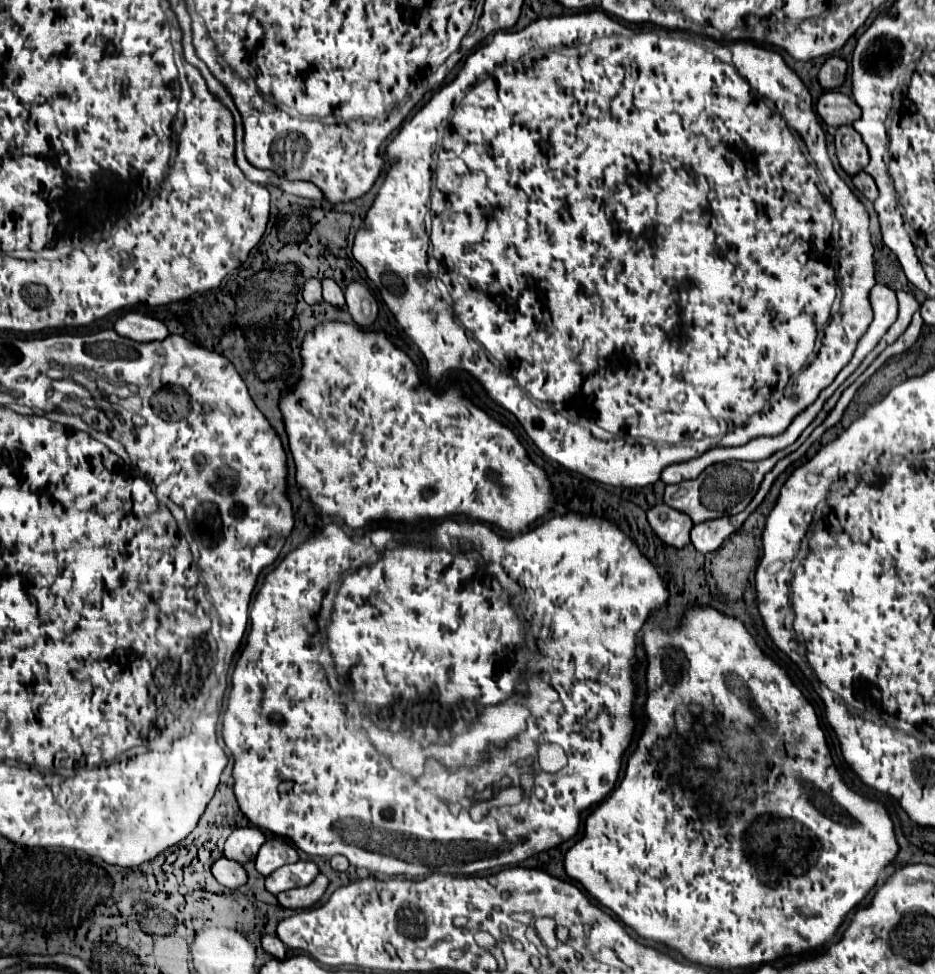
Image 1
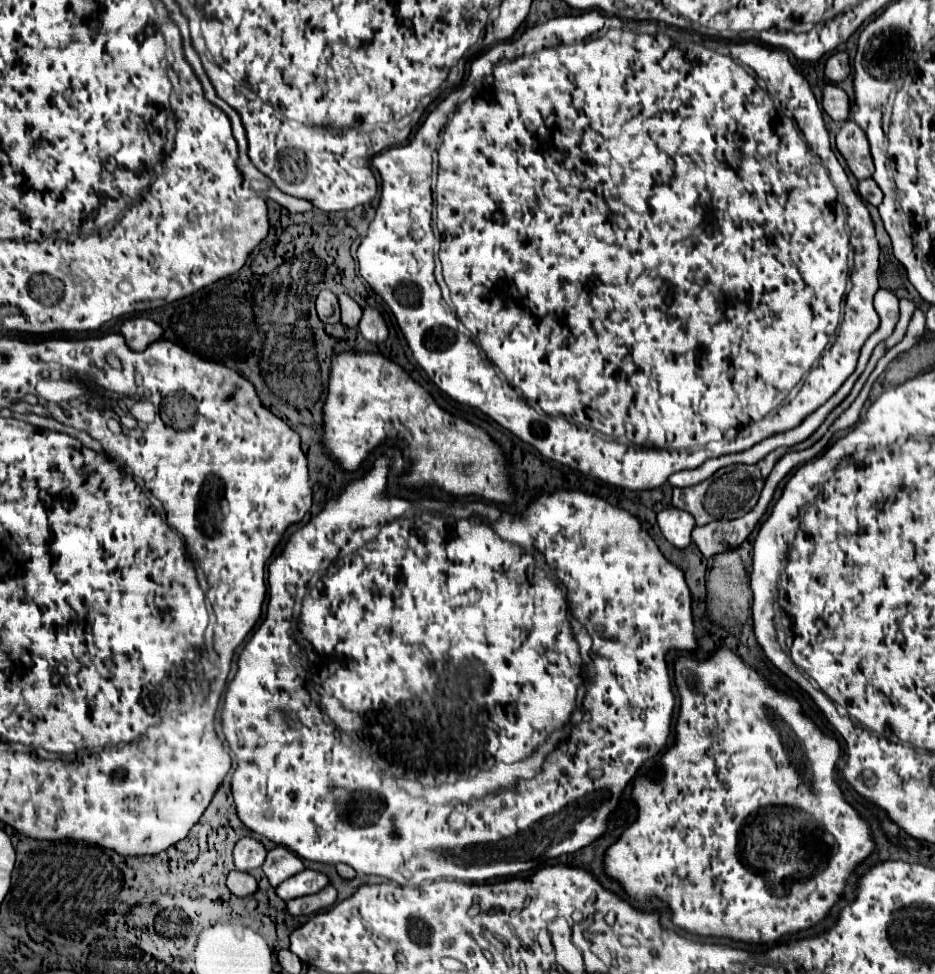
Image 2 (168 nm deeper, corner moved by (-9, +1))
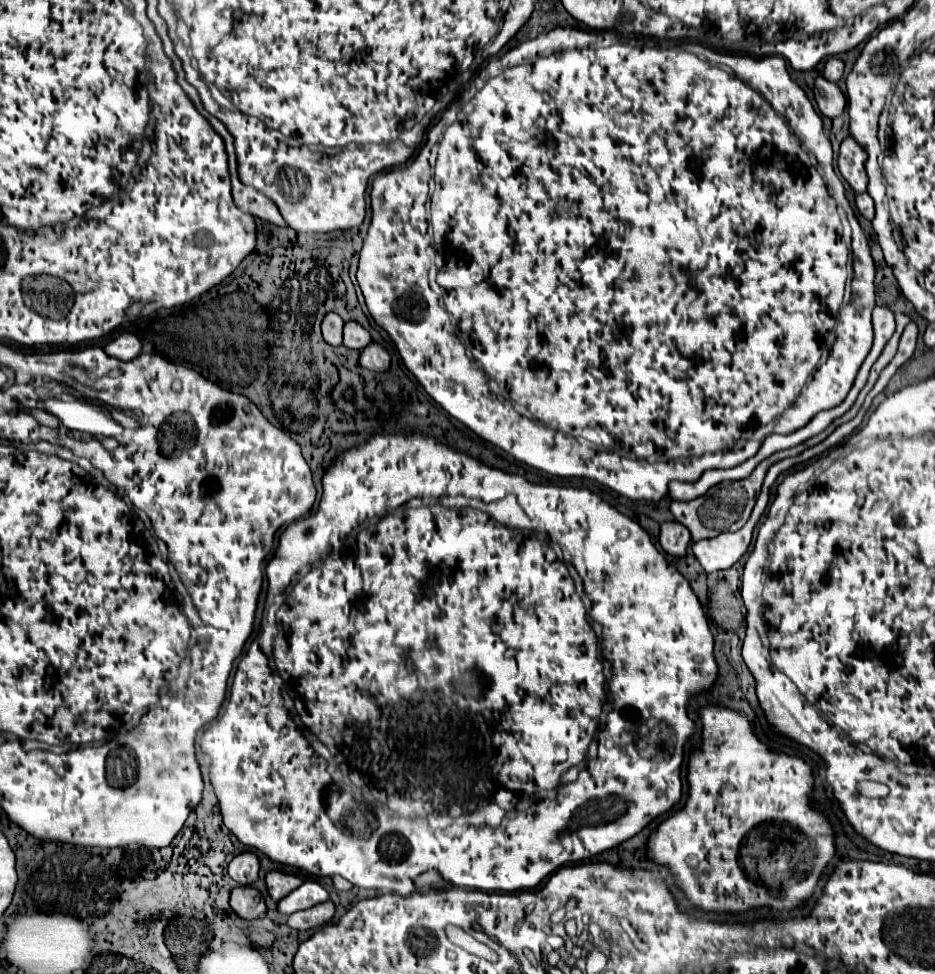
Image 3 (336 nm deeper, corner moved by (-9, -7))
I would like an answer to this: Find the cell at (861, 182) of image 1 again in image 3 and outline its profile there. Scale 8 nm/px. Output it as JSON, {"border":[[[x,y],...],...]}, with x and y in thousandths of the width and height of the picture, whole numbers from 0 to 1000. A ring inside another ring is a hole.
{"border":[[[917,199],[914,209],[917,209],[919,218],[921,218],[925,224],[934,226],[934,222],[936,222],[936,209],[934,209],[934,205],[932,205],[929,199]]]}

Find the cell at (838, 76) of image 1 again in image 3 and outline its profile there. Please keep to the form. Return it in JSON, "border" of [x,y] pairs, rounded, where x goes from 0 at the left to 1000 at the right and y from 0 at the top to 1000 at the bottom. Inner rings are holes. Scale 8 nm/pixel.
{"border":[[[887,60],[882,66],[882,72],[880,72],[880,78],[887,84],[897,84],[897,80],[902,78],[902,64],[897,60]]]}

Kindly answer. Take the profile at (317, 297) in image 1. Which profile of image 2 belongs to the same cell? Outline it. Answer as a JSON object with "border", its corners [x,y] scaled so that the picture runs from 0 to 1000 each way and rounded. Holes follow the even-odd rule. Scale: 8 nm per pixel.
{"border":[[[345,298],[339,306],[339,322],[343,326],[343,331],[348,333],[358,333],[363,331],[363,310],[360,304],[352,298]]]}

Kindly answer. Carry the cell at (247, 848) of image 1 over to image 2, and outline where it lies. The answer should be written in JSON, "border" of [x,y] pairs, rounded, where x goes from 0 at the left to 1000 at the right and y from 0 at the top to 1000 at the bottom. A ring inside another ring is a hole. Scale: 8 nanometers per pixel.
{"border":[[[258,860],[251,867],[249,873],[249,881],[251,881],[251,891],[258,895],[266,895],[271,891],[277,891],[283,883],[286,873],[281,871],[281,867],[273,860]]]}

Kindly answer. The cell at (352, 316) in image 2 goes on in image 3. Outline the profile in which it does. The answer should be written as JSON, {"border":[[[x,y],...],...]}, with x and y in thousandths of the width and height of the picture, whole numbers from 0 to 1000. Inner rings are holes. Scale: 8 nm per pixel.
{"border":[[[373,329],[369,331],[369,337],[367,337],[367,353],[371,357],[380,357],[380,359],[386,359],[388,355],[393,355],[397,351],[397,343],[380,329]]]}

